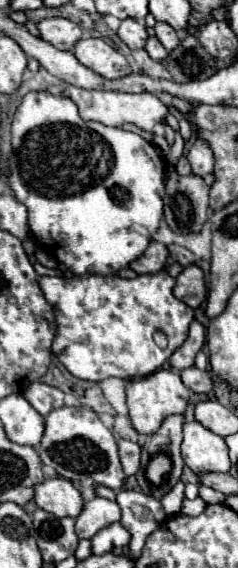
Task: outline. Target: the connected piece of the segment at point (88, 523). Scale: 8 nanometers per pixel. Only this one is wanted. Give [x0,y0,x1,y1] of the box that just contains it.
[76,498,120,538]

